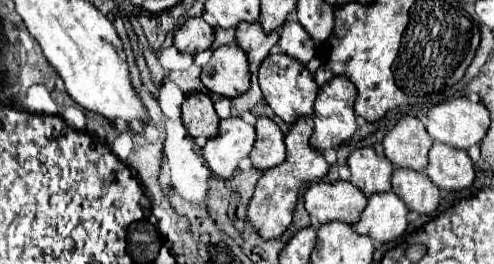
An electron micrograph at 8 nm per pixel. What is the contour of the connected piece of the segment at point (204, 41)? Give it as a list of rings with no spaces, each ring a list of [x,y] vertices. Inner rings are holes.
[[[193,17],[187,19],[175,33],[173,43],[181,53],[187,55],[197,55],[199,51],[205,51],[211,47],[215,35],[213,35],[213,27],[205,23],[203,17]]]

